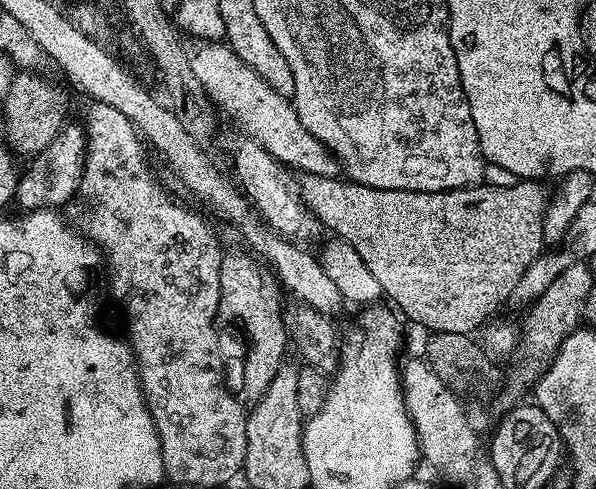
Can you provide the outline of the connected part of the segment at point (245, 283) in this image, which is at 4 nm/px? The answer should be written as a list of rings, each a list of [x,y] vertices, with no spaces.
[[[230,251],[223,255],[220,262],[220,306],[216,321],[218,349],[222,355],[226,384],[243,402],[256,401],[264,390],[268,390],[272,378],[276,378],[287,359],[288,345],[283,289],[275,273],[270,270],[265,272],[261,268],[263,265],[253,255],[250,256]]]

